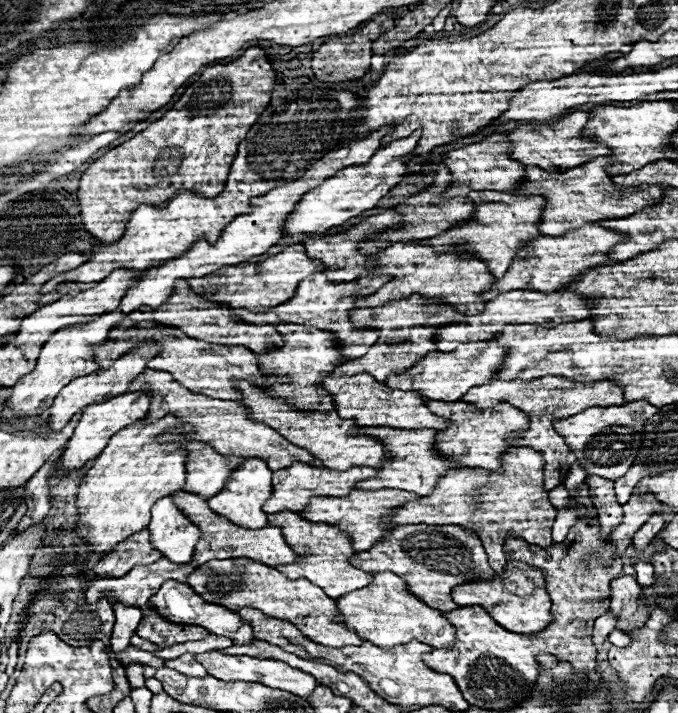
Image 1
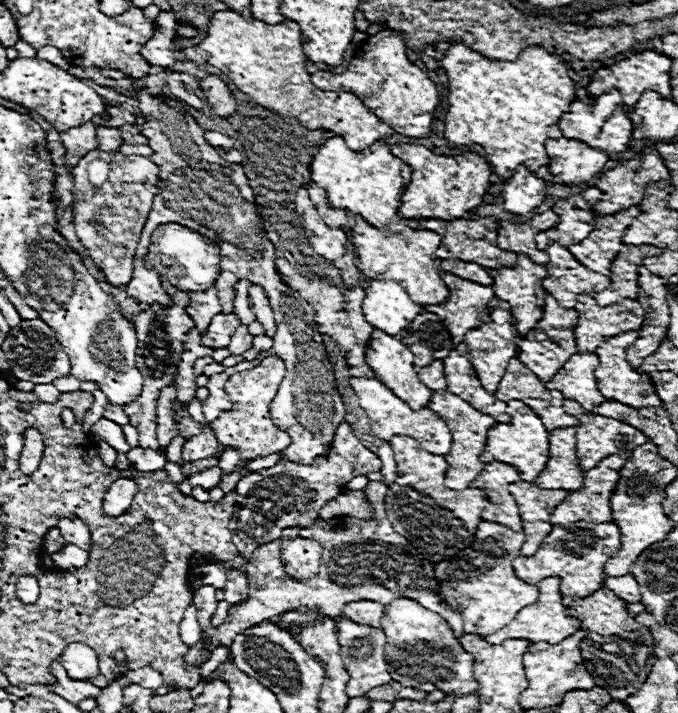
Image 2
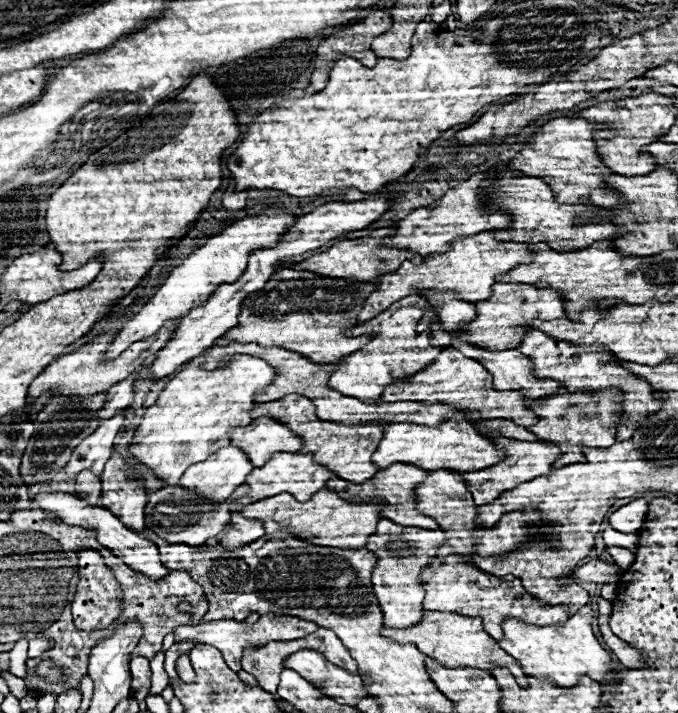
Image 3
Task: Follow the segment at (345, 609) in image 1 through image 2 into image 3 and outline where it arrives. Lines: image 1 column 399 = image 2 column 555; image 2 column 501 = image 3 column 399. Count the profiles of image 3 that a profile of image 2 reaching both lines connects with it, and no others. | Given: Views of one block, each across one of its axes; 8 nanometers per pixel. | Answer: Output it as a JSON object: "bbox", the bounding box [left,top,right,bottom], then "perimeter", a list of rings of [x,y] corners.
{"bbox":[382,612,528,688],"perimeter":[[[426,612],[424,620],[418,626],[412,628],[382,628],[382,636],[388,636],[390,640],[396,640],[400,644],[414,644],[420,652],[424,652],[426,656],[438,660],[440,664],[448,666],[448,668],[478,668],[478,670],[486,670],[492,672],[494,668],[508,668],[512,672],[512,676],[516,678],[516,682],[522,688],[528,688],[528,676],[524,674],[524,670],[520,668],[520,664],[516,660],[512,660],[512,656],[508,656],[498,642],[488,636],[482,628],[482,618],[468,618],[462,614],[454,614],[454,612]]]}

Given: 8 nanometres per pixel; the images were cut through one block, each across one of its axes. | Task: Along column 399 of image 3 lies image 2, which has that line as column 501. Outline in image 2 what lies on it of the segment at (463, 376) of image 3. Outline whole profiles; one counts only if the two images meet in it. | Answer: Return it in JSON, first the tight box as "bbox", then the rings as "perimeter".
{"bbox":[496,358,580,430],"perimeter":[[[512,358],[508,364],[508,372],[504,374],[496,394],[498,400],[510,402],[510,400],[520,400],[526,406],[530,406],[536,416],[544,422],[548,430],[552,428],[566,428],[566,426],[578,426],[580,420],[574,416],[568,416],[562,410],[560,400],[554,402],[554,394],[544,388],[544,384],[538,380],[536,374],[530,372],[526,364],[522,364],[518,358]]]}

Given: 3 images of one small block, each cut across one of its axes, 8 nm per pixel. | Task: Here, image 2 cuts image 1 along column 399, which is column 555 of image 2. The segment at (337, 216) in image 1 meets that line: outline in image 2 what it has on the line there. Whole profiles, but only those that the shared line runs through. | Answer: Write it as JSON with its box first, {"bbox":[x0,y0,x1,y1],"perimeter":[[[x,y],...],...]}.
{"bbox":[546,138,608,186],"perimeter":[[[550,138],[546,142],[546,152],[550,156],[548,170],[554,176],[554,182],[564,186],[586,184],[608,162],[608,156],[604,152],[568,138]]]}

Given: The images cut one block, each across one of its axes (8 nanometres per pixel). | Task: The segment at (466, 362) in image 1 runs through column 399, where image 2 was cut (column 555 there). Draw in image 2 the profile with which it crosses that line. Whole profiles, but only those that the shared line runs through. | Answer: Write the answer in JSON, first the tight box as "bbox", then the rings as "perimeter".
{"bbox":[546,352,606,412],"perimeter":[[[578,352],[546,384],[548,388],[560,390],[568,400],[578,402],[586,412],[592,412],[592,408],[606,400],[596,384],[596,366],[598,356],[594,352]]]}

